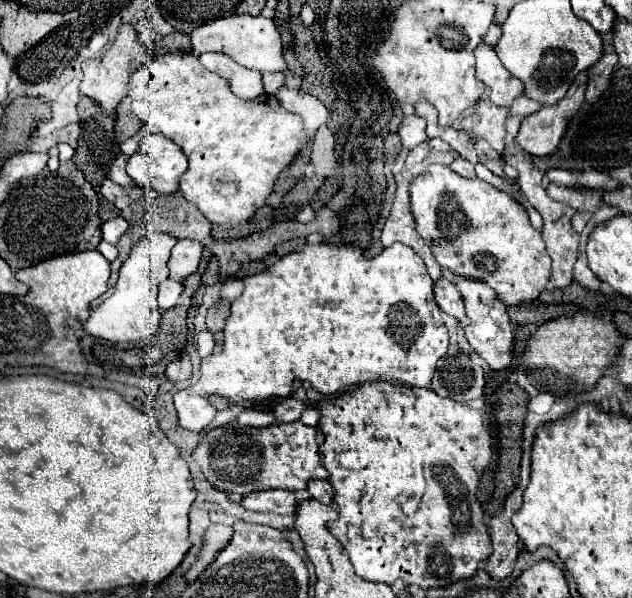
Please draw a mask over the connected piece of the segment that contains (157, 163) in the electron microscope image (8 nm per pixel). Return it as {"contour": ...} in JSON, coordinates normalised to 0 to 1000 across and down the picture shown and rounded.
{"contour":[[[239,224],[201,268],[201,291],[226,314],[271,324],[296,284],[296,261],[258,224]]]}

